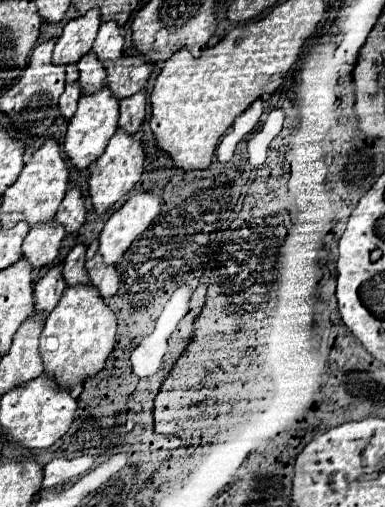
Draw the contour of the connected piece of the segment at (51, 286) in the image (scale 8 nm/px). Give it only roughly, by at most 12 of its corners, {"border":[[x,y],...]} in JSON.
{"border":[[54,265],[34,287],[34,309],[46,319],[66,283]]}

